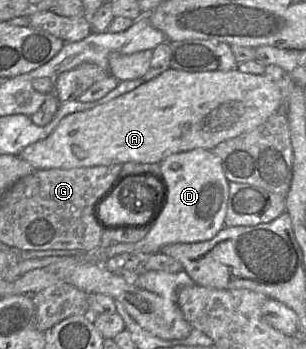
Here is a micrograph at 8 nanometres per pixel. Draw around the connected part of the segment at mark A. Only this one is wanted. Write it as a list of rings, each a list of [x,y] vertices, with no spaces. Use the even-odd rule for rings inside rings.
[[[169,68],[157,77],[142,83],[128,93],[122,94],[107,103],[93,109],[72,113],[65,116],[54,131],[45,139],[27,146],[19,157],[30,163],[36,170],[46,169],[74,169],[81,167],[108,166],[113,164],[124,164],[127,162],[138,162],[147,164],[159,164],[164,158],[171,154],[185,152],[196,148],[212,150],[219,143],[238,137],[263,124],[269,117],[283,110],[283,100],[279,87],[267,77],[267,75],[249,74],[233,69],[230,71],[204,71],[188,72]]]

